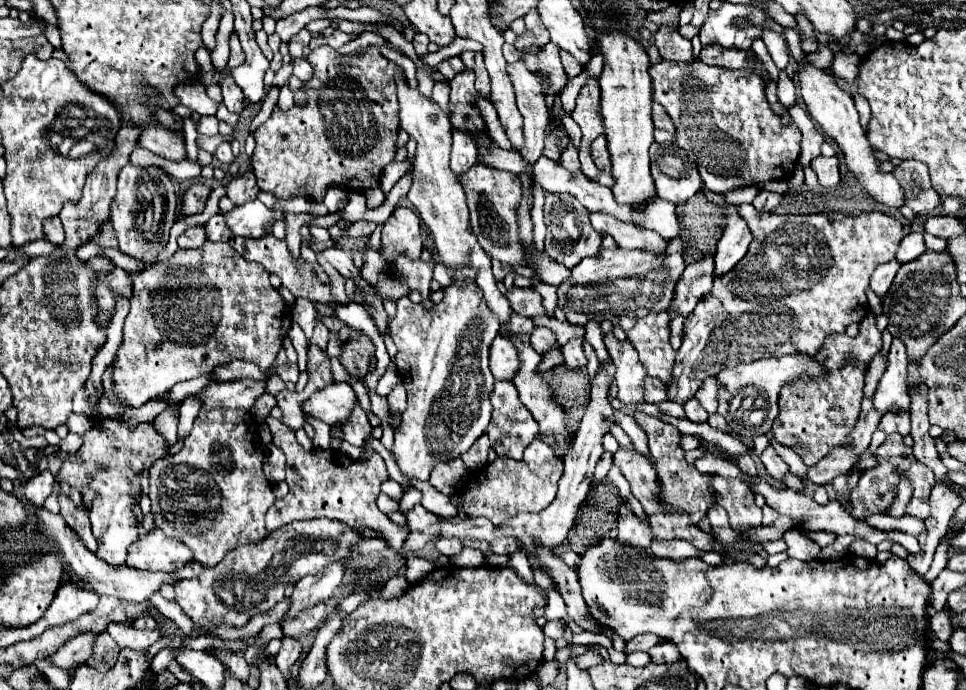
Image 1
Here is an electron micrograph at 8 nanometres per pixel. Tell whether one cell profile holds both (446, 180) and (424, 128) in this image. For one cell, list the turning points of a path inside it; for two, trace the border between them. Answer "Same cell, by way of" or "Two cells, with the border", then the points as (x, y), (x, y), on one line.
Same cell, by way of (433, 154)

